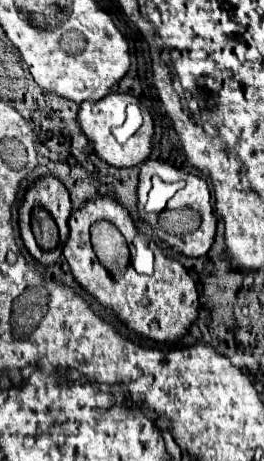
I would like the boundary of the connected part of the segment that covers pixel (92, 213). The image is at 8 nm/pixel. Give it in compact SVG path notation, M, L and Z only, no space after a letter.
M96 198L96 200L84 202L78 210L74 210L68 220L70 234L64 244L64 258L68 260L70 270L72 270L74 278L78 280L78 284L88 294L92 294L102 306L114 310L132 330L136 330L136 334L142 334L156 342L174 342L174 340L182 338L198 314L196 312L198 290L196 290L194 280L188 276L186 268L180 262L168 258L156 246L154 248L156 250L156 266L154 266L152 276L140 276L136 270L130 268L126 272L126 276L122 278L122 282L118 282L116 278L110 278L110 272L104 270L104 266L98 262L98 258L90 246L88 228L98 218L106 218L106 220L114 222L114 226L118 226L118 230L122 230L128 244L136 236L136 228L132 224L128 210L120 202L114 202L114 198Z

